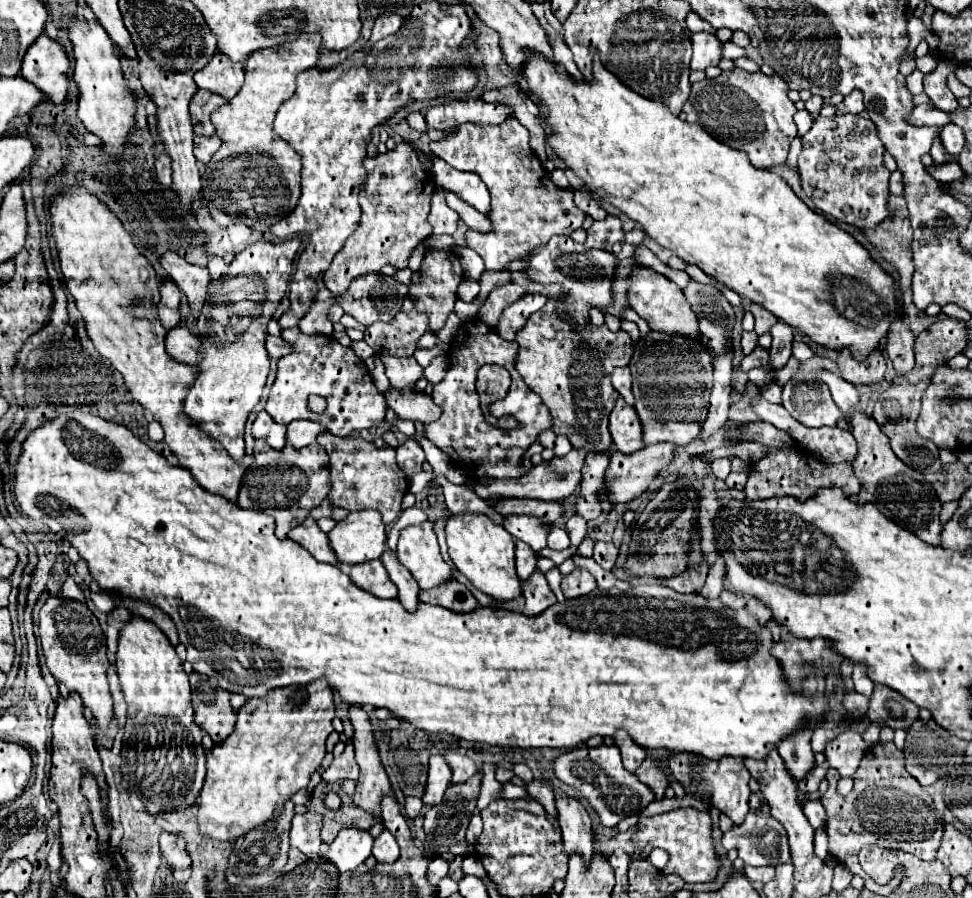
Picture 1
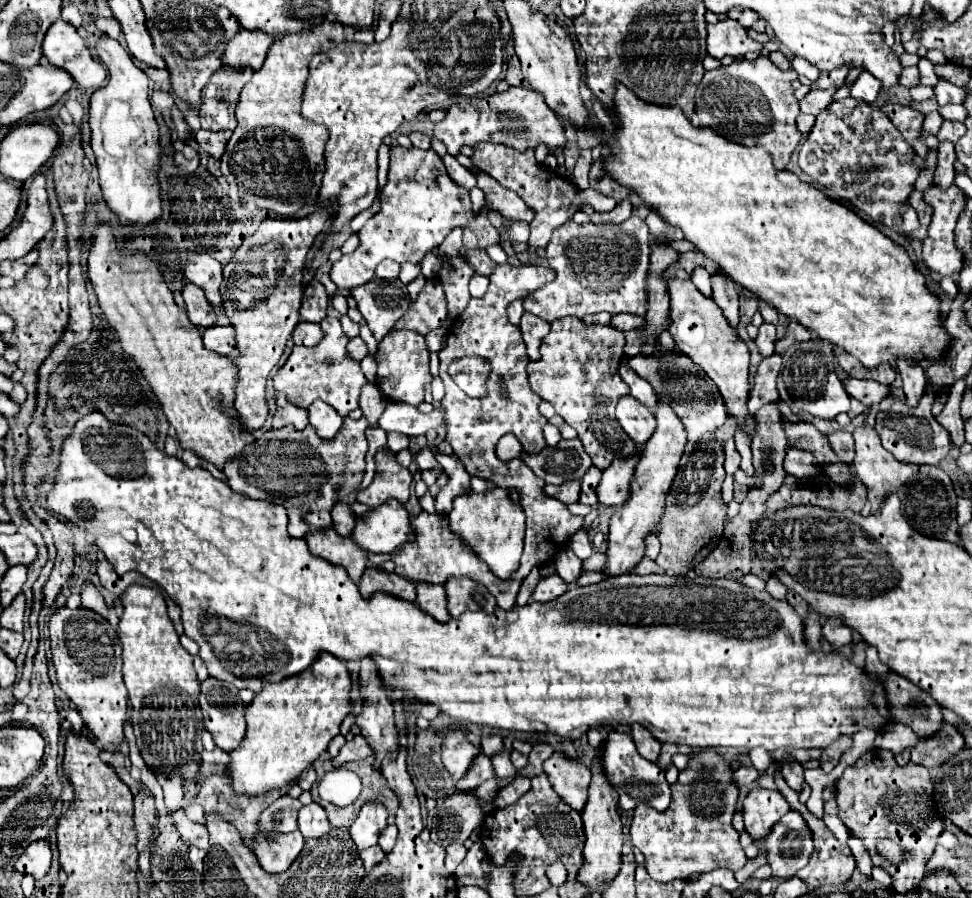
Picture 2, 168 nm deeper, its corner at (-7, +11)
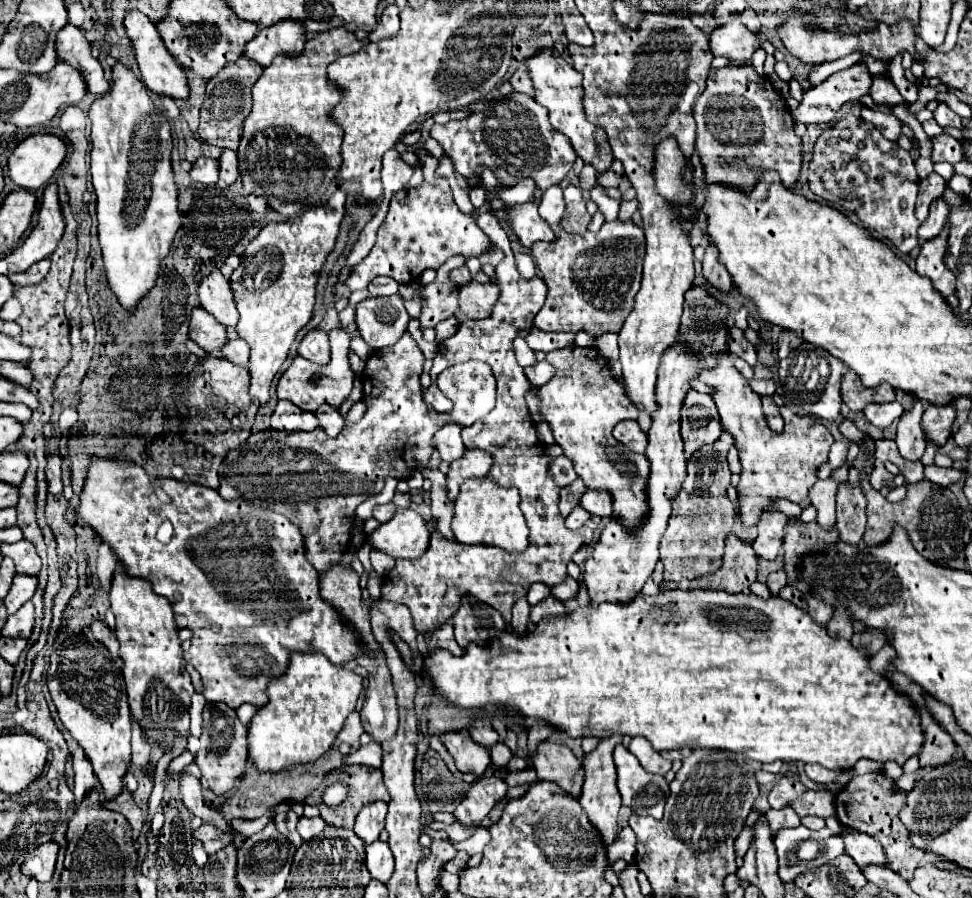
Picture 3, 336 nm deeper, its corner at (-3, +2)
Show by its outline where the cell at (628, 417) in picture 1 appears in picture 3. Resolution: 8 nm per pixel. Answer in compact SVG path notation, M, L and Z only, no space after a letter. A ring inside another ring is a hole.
M624 419L614 427L614 437L624 443L634 453L644 453L644 447L648 443L646 433L640 429L640 425L634 419Z

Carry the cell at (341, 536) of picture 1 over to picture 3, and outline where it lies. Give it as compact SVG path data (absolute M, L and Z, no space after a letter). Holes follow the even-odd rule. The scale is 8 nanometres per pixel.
M398 509L396 515L366 535L372 549L394 559L418 559L428 549L430 531L424 519L412 509Z

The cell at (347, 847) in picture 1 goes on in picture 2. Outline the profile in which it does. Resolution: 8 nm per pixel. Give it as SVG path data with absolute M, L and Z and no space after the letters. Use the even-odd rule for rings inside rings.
M366 802L350 826L350 836L360 850L376 846L380 832L386 828L388 810L382 802Z

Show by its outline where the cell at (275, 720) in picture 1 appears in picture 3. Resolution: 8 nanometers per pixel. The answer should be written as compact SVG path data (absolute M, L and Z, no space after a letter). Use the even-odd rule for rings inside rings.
M296 653L284 677L268 685L268 703L256 711L248 727L248 759L258 771L278 773L288 767L314 763L336 741L346 717L354 711L362 677L336 667L320 653Z

